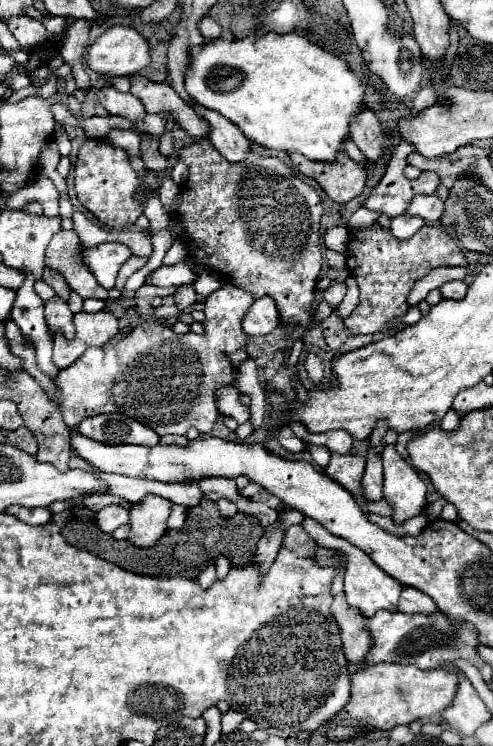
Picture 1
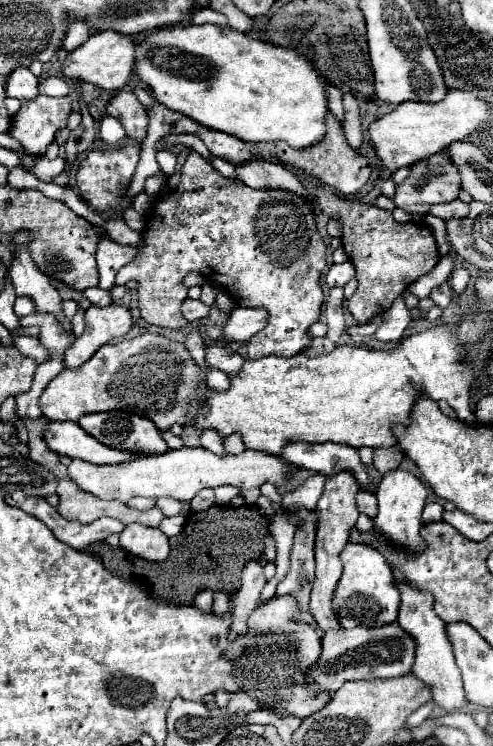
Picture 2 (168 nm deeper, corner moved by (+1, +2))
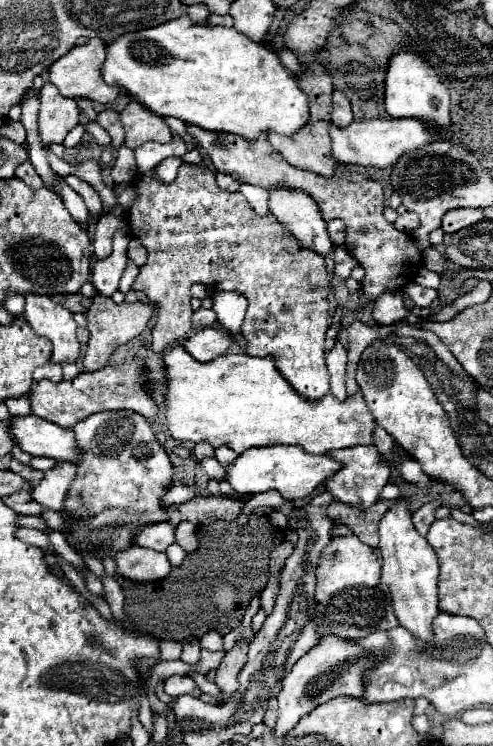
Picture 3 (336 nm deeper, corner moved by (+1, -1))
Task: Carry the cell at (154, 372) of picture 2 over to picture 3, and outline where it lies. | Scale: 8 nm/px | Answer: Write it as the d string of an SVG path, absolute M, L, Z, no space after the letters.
M138 360L128 362L126 366L112 368L104 366L94 372L80 372L72 382L48 382L40 380L30 390L30 408L34 416L40 416L48 422L58 424L60 428L70 430L76 422L88 418L90 414L104 412L104 410L132 410L142 414L148 420L154 420L158 414L156 404L150 400L150 394L144 390L144 372Z

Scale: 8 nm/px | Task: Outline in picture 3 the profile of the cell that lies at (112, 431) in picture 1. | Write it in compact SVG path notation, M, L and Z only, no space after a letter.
M98 412L86 418L86 422L78 422L78 426L72 430L78 442L78 450L82 450L82 458L74 462L76 478L72 480L64 498L62 516L66 520L66 530L72 534L72 546L78 550L84 550L100 560L116 558L120 550L134 544L134 536L142 526L168 520L166 504L162 498L164 492L172 486L174 466L156 440L150 422L136 412Z

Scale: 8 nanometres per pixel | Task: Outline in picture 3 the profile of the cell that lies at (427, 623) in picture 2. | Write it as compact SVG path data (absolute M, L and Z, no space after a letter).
M398 500L382 518L380 552L384 558L382 582L390 588L394 614L400 626L408 628L418 640L428 642L432 638L432 620L438 612L438 558L428 540L416 532L408 500Z

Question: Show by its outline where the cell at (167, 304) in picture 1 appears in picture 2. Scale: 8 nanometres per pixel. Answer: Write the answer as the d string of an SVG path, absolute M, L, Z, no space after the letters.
M190 149L184 165L182 165L182 177L180 177L180 185L178 189L174 189L170 193L168 199L160 201L160 203L152 203L148 215L146 215L146 247L142 249L142 255L138 255L132 263L128 263L126 267L122 267L116 275L116 285L126 285L130 279L138 281L140 285L140 291L138 291L138 309L140 309L140 315L142 319L146 319L148 323L152 325L158 325L158 327L172 327L172 329L178 329L182 325L186 325L188 321L184 319L182 311L180 311L180 305L182 301L186 299L186 293L188 289L182 285L182 279L190 273L190 271L196 271L196 273L202 273L212 285L218 285L220 289L224 289L226 293L230 293L234 297L234 301L242 307L264 307L268 309L270 313L270 319L268 319L268 325L266 329L262 329L260 333L254 335L254 339L248 341L248 359L258 359L258 357L266 357L266 355L296 355L300 353L302 349L310 347L312 343L312 337L308 337L308 327L312 323L318 321L320 317L320 307L322 307L322 301L324 301L324 293L322 293L322 287L320 287L320 275L326 267L326 243L322 241L318 229L316 229L316 215L312 211L312 203L306 201L304 197L300 195L294 195L290 191L282 191L282 189L270 189L270 191L258 191L258 189L252 189L252 187L246 187L242 181L238 179L230 179L230 177L224 177L222 173L218 173L216 169L210 169L212 163L208 159L204 159L198 151Z

